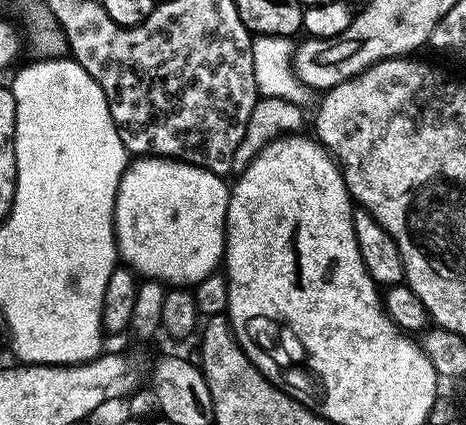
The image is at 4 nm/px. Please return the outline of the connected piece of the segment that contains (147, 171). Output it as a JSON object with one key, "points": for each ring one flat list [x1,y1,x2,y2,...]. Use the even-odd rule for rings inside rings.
{"points":[[147,154,133,159,122,174,116,195,114,227,119,259,141,277,158,280,168,286,196,286,215,273,224,259,229,191,230,184,225,177,185,164,183,160]]}

